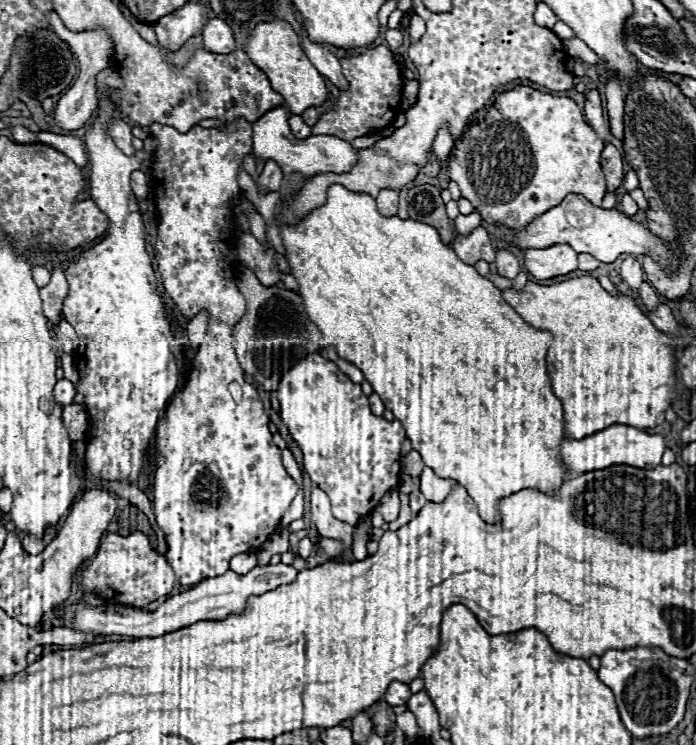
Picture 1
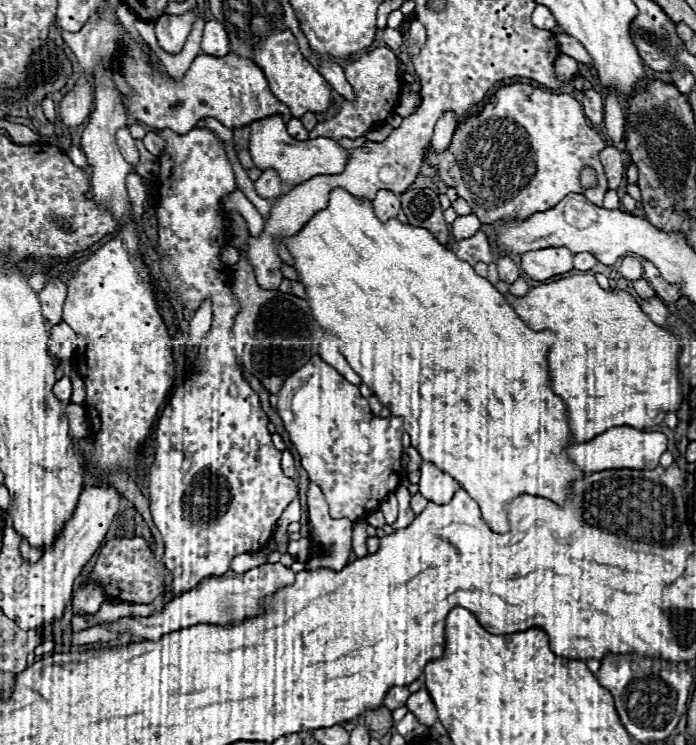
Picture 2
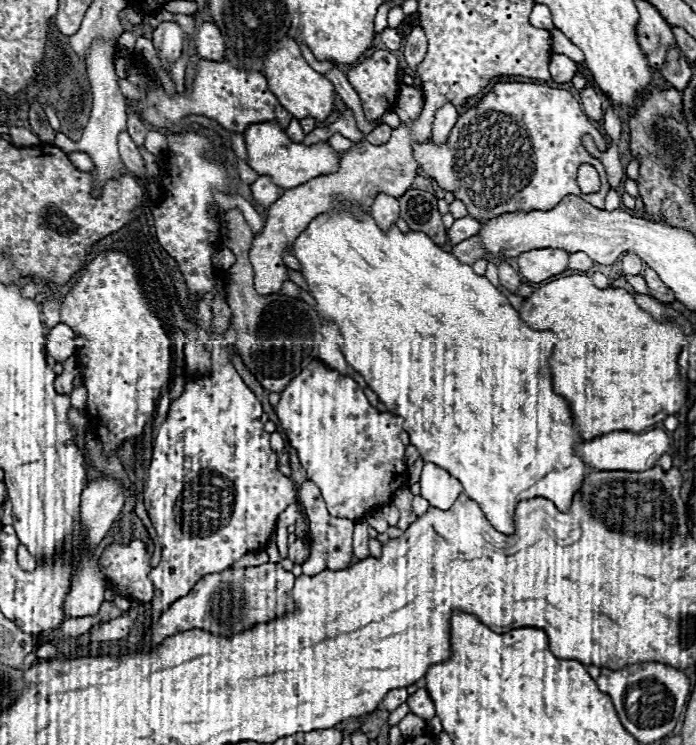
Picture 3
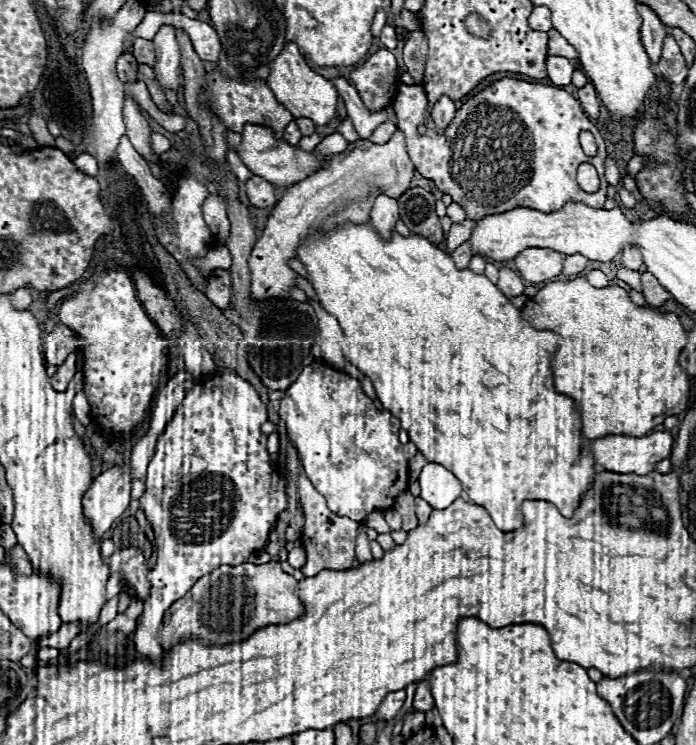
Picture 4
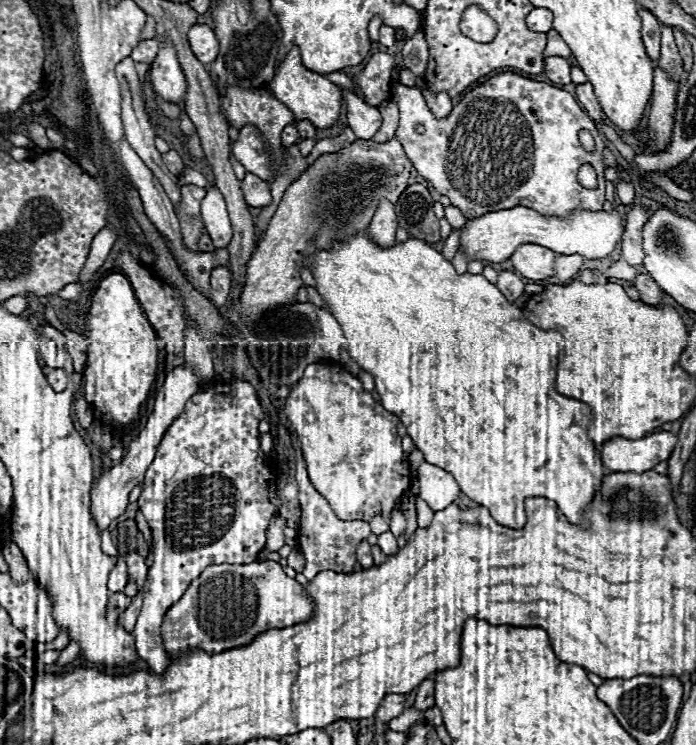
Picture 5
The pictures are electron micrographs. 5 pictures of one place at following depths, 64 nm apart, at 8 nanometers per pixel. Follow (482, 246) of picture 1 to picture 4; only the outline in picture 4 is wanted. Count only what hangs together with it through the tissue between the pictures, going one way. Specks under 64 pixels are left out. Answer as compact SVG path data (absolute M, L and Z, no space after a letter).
M464 242L462 246L458 246L458 248L452 252L452 258L454 258L456 266L460 266L460 270L468 268L468 262L470 262L470 258L472 258L472 250L470 250L470 244L468 244L468 242Z

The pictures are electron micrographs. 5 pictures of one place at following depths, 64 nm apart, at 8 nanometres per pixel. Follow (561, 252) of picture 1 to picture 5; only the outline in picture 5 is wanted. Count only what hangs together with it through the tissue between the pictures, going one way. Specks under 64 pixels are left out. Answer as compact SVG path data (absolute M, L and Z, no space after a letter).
M538 244L518 246L510 256L510 262L518 274L528 280L546 280L554 274L554 258L556 252L542 248Z

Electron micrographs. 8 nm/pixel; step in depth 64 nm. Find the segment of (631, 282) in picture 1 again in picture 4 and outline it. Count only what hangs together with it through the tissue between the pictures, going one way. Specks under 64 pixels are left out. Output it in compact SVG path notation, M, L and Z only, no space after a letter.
M626 246L622 250L622 264L628 268L628 270L640 270L642 268L642 254L636 246Z

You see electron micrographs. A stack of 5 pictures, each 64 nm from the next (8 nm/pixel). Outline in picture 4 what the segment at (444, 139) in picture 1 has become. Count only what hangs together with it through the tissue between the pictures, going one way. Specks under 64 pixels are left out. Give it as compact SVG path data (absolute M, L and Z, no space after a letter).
M440 96L436 100L436 104L432 106L432 118L434 118L434 124L436 124L438 132L446 130L446 126L454 118L454 112L456 112L456 104L448 96Z

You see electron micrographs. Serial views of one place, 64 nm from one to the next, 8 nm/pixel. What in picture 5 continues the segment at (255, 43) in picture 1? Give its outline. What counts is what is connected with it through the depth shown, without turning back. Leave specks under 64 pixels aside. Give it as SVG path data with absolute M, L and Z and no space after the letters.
M296 46L280 62L276 76L270 82L270 90L274 92L274 96L280 102L284 102L294 112L296 120L310 120L320 130L326 130L326 128L334 126L338 116L340 116L340 108L342 108L340 88L336 84L332 84L326 76L320 76L320 74L314 74L314 72L306 70L302 60L300 60L300 52L298 52Z

